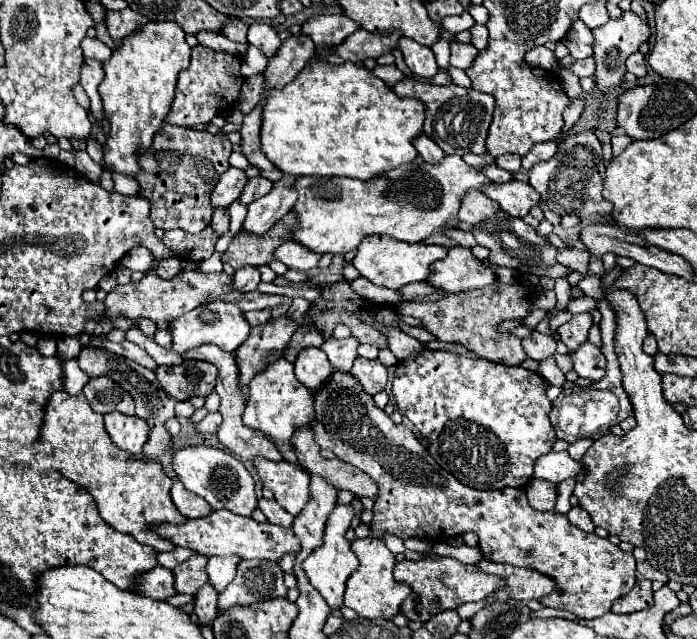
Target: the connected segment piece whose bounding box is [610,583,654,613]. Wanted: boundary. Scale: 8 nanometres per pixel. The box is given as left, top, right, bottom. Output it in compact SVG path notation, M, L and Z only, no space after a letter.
M636 583L636 587L628 595L624 595L624 597L620 597L620 599L616 599L612 603L612 609L610 611L612 613L632 613L632 611L642 611L642 609L652 607L652 605L654 605L654 599L652 599L650 589L646 593L642 589L642 585Z

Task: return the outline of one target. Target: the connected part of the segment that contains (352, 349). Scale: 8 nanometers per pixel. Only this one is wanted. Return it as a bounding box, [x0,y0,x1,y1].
[322,337,358,371]

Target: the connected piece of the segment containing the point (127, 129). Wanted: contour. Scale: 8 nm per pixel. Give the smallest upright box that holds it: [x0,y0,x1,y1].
[98,21,190,177]

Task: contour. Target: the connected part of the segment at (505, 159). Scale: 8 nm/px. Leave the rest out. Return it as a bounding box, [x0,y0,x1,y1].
[496,155,520,171]

